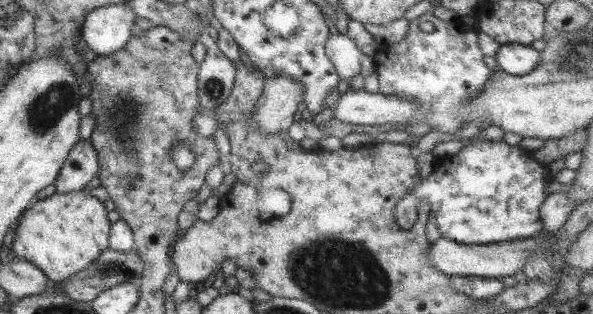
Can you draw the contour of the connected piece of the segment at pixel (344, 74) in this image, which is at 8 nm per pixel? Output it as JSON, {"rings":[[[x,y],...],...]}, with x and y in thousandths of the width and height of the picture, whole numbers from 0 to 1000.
{"rings":[[[556,111],[546,137],[546,166],[560,197],[572,252],[589,258],[607,232],[607,185],[612,172],[583,111]]]}

